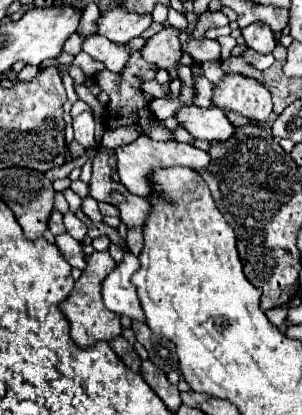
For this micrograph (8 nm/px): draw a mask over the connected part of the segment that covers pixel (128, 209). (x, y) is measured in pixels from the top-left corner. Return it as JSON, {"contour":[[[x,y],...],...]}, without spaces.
{"contour":[[[127,193],[127,201],[125,203],[113,203],[119,213],[121,213],[121,221],[127,227],[143,227],[147,221],[147,215],[151,213],[151,203],[143,197],[131,195]]]}

